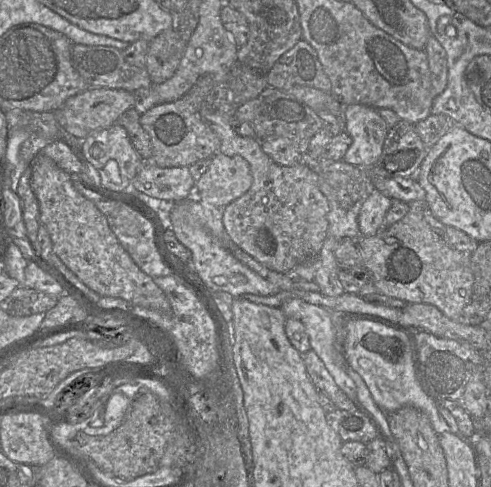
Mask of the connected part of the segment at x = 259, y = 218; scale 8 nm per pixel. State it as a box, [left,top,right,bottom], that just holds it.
[200,99,329,273]

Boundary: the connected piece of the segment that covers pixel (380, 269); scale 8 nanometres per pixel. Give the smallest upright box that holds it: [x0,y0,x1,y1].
[359,199,474,319]

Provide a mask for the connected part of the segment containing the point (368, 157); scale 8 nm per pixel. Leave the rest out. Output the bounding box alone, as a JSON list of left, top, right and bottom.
[342,104,389,169]

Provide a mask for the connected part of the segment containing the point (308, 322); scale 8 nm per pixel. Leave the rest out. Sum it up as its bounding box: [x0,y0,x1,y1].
[280,297,377,424]

